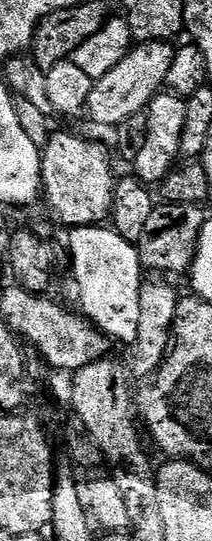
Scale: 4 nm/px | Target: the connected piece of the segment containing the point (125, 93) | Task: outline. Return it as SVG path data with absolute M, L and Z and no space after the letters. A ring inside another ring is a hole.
M171 42L136 43L110 73L93 82L87 114L92 114L93 121L104 127L119 128L135 114L147 112L156 95L165 90L166 73L170 73L175 57L176 47Z

